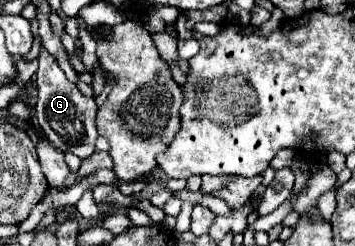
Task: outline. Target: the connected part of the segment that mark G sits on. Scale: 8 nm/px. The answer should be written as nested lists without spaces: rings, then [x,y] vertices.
[[[43,46],[39,50],[39,70],[37,70],[37,106],[35,106],[35,118],[41,128],[41,132],[49,138],[49,142],[63,150],[73,152],[75,156],[89,158],[93,154],[93,146],[97,140],[97,128],[95,128],[95,114],[97,106],[91,96],[83,96],[73,82],[69,82],[63,74],[63,70],[57,66],[55,56],[51,56]]]

